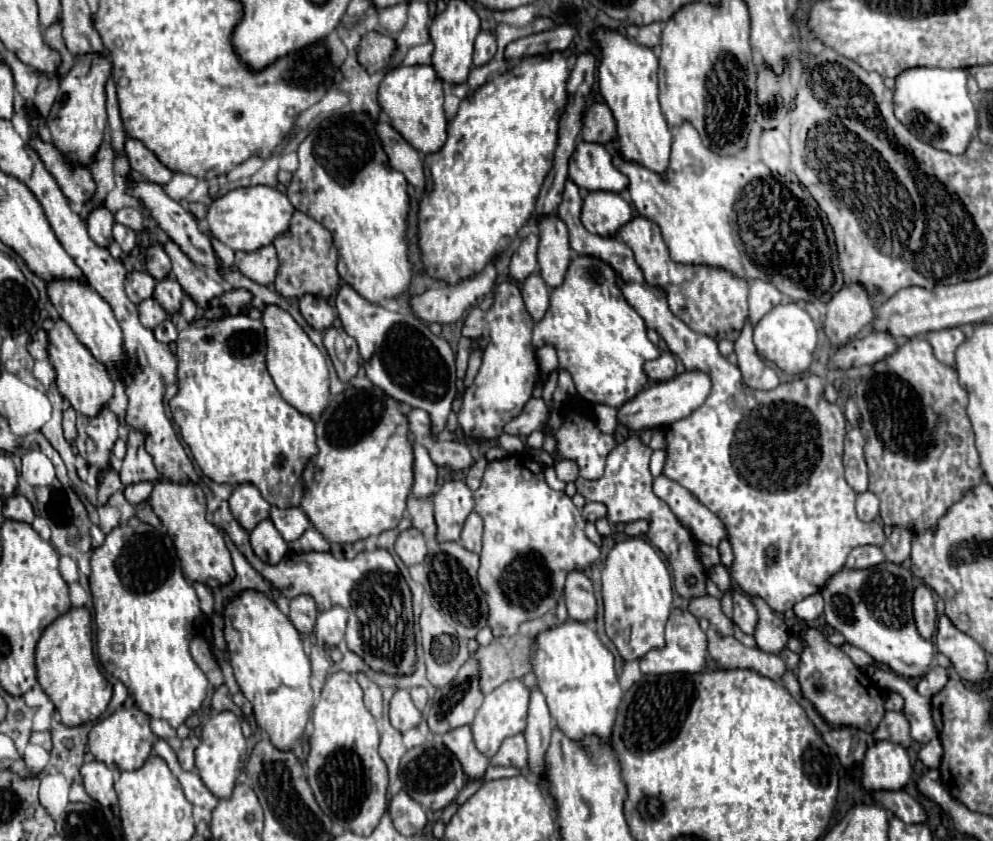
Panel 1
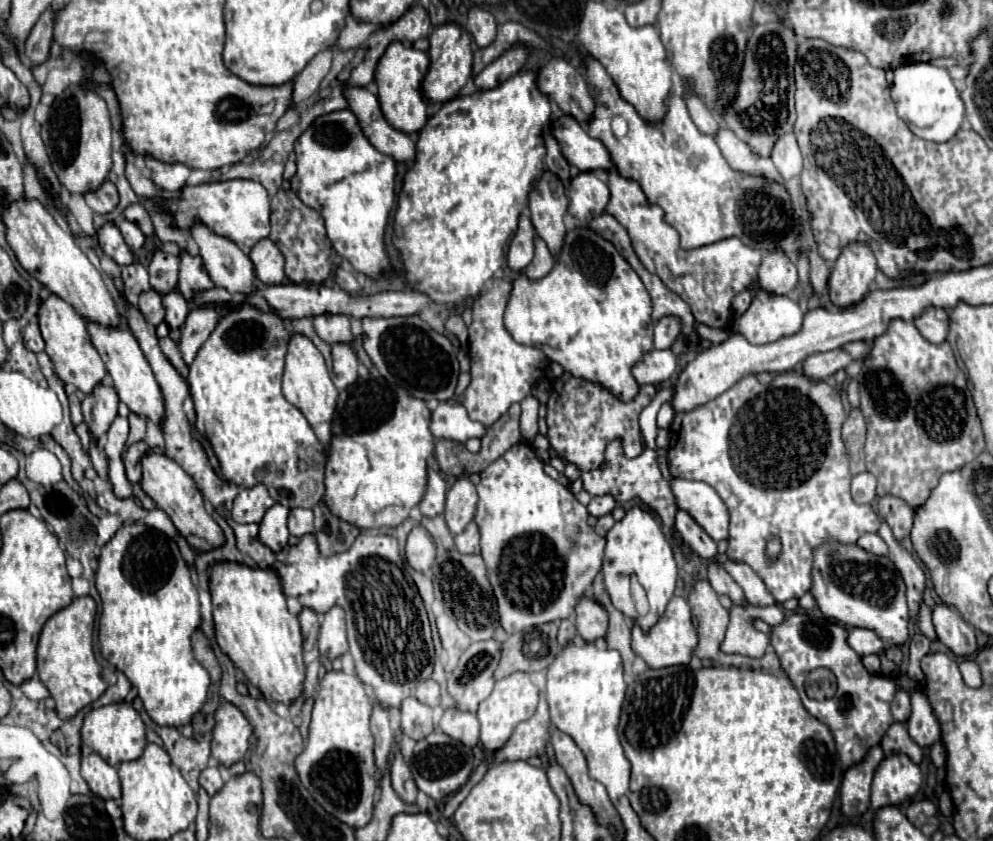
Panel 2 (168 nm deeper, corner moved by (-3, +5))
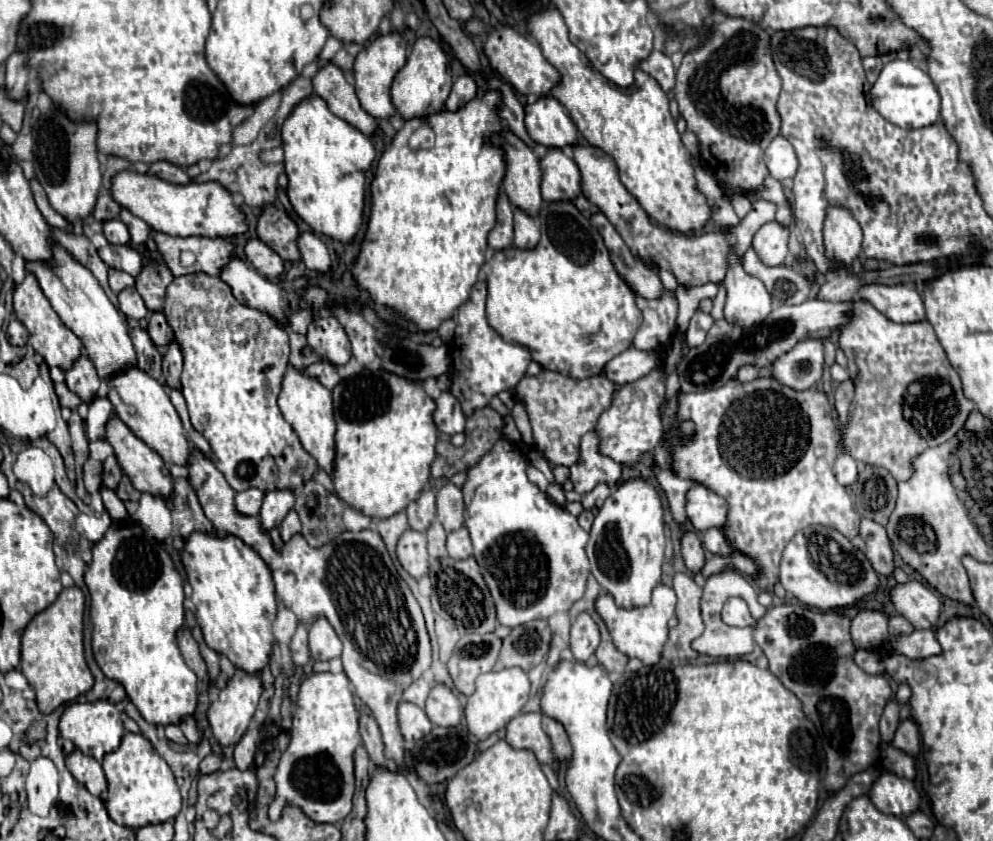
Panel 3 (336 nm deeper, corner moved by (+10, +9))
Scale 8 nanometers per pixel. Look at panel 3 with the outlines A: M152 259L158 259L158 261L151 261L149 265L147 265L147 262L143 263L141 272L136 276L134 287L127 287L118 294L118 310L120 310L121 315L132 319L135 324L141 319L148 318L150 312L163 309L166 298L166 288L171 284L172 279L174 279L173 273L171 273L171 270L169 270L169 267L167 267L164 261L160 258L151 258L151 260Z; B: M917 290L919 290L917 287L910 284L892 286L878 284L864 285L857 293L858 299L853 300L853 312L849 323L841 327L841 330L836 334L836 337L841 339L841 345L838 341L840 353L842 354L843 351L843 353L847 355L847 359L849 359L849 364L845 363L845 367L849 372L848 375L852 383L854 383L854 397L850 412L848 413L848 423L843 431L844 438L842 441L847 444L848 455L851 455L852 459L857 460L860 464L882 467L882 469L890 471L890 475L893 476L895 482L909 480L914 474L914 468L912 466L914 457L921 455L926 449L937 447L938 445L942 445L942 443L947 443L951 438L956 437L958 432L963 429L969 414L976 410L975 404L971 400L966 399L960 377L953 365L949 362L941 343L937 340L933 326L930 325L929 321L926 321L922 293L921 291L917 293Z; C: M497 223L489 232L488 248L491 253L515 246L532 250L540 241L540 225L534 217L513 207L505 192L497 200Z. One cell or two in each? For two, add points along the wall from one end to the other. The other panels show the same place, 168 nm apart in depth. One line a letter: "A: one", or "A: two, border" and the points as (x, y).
A: two, border (134, 287), (142, 300), (149, 312)
B: two, border (858, 299), (867, 300), (895, 322), (906, 323), (925, 320)
C: two, border (514, 208), (513, 227), (513, 245)

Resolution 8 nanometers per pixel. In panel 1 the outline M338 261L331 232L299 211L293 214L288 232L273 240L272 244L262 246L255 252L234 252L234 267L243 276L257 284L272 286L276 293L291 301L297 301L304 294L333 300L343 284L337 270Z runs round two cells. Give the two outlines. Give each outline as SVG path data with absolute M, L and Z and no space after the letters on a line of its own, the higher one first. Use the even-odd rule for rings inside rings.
M295 211L292 224L284 236L273 240L278 256L278 271L272 288L276 293L291 301L297 301L304 294L309 294L326 300L333 300L342 285L337 270L339 255L335 248L333 235L321 224Z
M274 244L255 252L234 252L234 267L257 284L273 286L278 271L278 256Z

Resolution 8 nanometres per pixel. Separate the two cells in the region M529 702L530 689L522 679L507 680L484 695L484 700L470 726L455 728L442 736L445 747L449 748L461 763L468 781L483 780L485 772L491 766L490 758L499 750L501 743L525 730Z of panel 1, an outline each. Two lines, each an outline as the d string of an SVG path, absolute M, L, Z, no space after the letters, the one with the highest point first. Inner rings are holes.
M522 679L507 680L489 694L484 695L484 700L470 725L477 750L490 759L505 739L522 733L526 727L529 702L530 689Z
M465 725L447 732L442 736L442 741L461 763L468 781L483 780L485 772L491 766L490 759L477 750L470 726Z

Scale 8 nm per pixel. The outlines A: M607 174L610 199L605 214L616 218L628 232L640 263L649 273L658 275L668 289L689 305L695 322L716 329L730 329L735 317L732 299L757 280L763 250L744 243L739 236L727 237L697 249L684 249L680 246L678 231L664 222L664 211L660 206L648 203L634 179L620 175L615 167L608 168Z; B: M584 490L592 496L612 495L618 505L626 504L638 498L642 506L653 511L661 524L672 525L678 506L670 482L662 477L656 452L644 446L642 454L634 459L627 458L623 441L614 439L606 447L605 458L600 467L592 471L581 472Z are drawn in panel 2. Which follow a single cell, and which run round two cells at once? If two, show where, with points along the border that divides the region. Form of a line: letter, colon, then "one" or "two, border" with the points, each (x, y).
A: one
B: one

